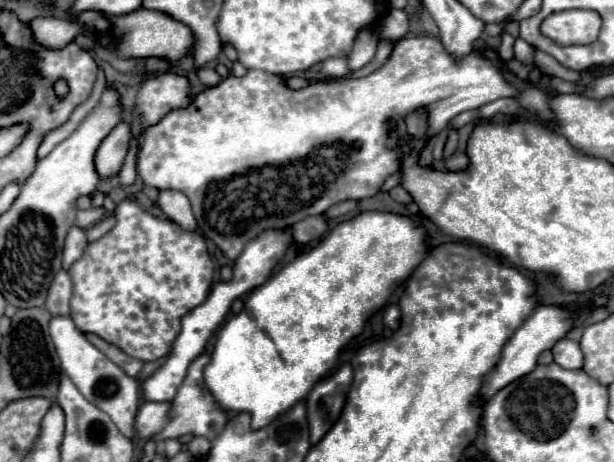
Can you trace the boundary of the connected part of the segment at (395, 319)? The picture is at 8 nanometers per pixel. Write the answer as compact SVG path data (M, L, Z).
M388 305L386 307L384 325L388 325L390 329L398 329L398 325L400 325L400 309L398 309L398 305Z

